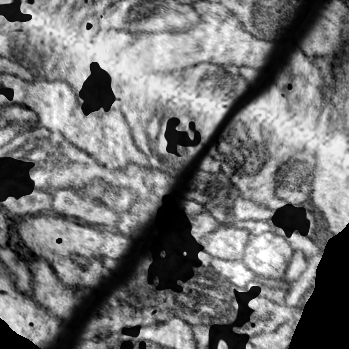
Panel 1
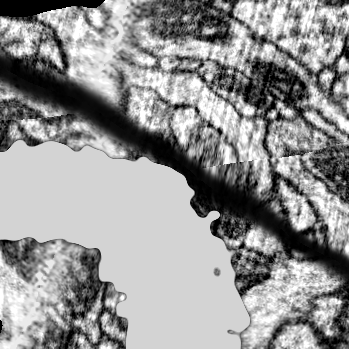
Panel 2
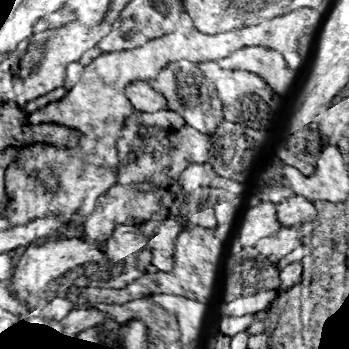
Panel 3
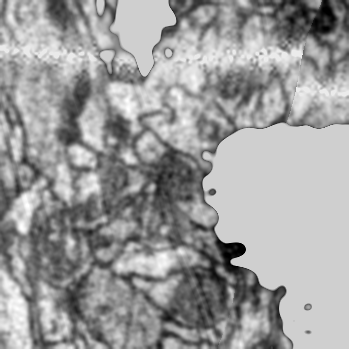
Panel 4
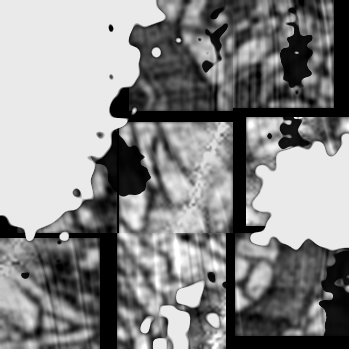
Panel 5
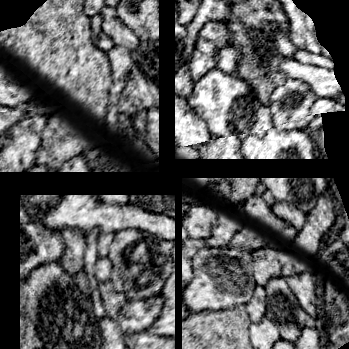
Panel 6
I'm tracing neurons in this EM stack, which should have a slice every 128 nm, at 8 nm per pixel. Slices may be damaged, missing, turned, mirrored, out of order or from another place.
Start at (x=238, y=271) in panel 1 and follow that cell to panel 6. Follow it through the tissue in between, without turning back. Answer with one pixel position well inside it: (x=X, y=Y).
(x=227, y=108)

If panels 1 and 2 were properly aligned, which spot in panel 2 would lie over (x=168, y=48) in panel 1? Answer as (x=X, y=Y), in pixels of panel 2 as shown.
(x=220, y=113)

